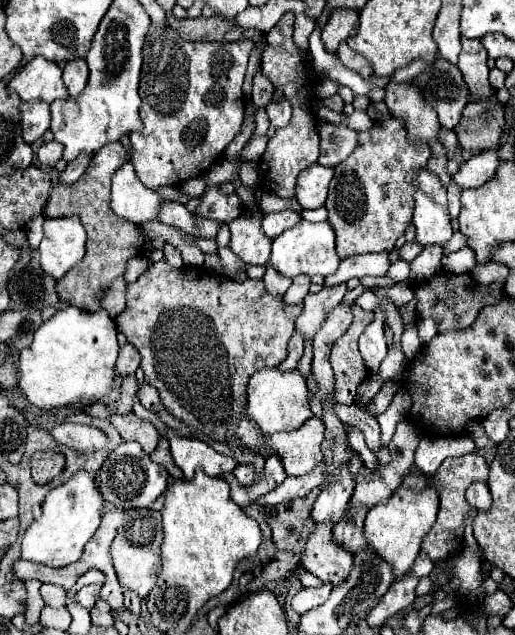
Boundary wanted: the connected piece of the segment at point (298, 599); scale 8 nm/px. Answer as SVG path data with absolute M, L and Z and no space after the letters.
M323 582L323 584L317 586L317 588L301 588L301 590L293 596L293 602L291 602L293 610L295 610L299 616L303 616L305 612L309 612L309 610L321 606L321 604L329 598L331 588L333 588L331 582Z

